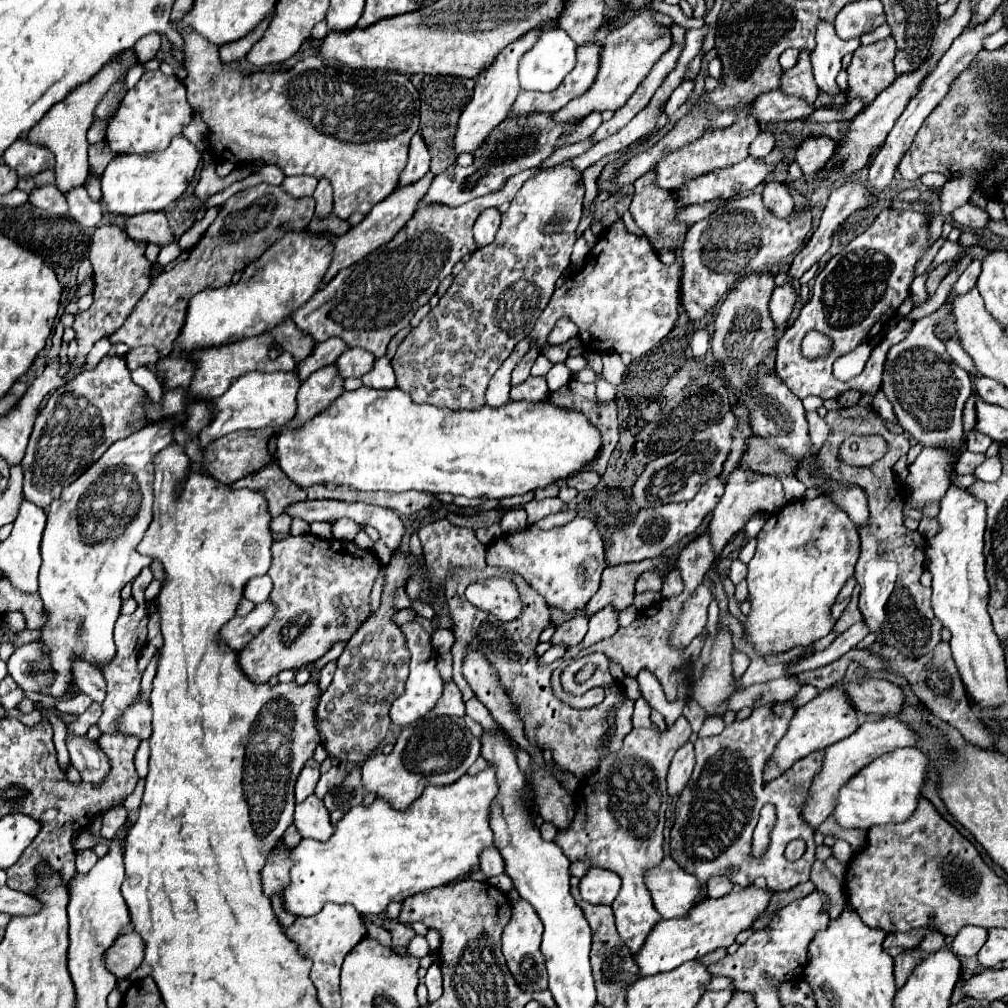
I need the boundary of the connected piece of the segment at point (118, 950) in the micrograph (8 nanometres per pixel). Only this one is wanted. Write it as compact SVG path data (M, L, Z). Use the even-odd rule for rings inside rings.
M137 931L125 933L117 937L107 953L107 969L115 973L119 979L129 977L143 961L145 955L145 941Z

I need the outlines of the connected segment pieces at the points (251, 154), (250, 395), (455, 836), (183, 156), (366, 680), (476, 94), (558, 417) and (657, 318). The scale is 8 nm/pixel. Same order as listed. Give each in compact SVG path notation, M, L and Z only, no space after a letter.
M187 29L187 31L183 31L183 41L185 41L185 63L187 63L187 73L189 73L187 75L187 99L189 99L193 109L201 111L203 121L209 127L209 137L213 137L213 141L219 141L219 143L211 143L217 157L235 159L235 161L263 159L265 163L279 165L285 171L285 175L313 175L317 179L319 177L329 177L329 181L333 185L333 191L335 191L333 215L337 215L341 219L347 219L355 211L367 215L375 203L383 201L389 193L395 191L395 187L399 183L399 175L407 165L409 141L419 129L419 107L421 107L421 99L419 99L421 95L405 75L401 75L401 73L353 73L353 71L345 71L345 67L339 67L335 63L323 63L323 61L317 61L317 65L313 67L313 57L307 57L307 59L299 61L295 67L291 67L287 71L273 71L273 73L257 71L249 77L243 77L239 71L225 69L219 63L219 47L205 41L201 35Z
M297 369L293 371L275 371L275 373L245 373L233 385L227 389L225 395L217 397L215 401L215 417L205 427L205 431L199 433L201 447L207 447L209 441L219 439L231 431L239 429L263 429L263 427L273 427L279 431L289 419L293 419L295 409L297 409L297 391L301 387Z
M489 763L481 773L477 775L461 775L455 783L451 785L429 785L425 787L423 795L405 811L397 811L397 809L391 809L385 801L379 801L375 799L369 807L353 807L345 813L345 817L335 825L335 833L329 841L325 843L319 843L319 841L309 841L309 839L301 839L301 843L297 847L293 847L291 851L291 857L295 859L295 865L291 869L291 885L283 891L283 903L285 903L285 909L293 915L303 915L303 917L309 917L309 915L315 915L323 909L325 903L351 903L361 915L369 915L369 913L383 913L385 907L391 903L391 901L403 901L405 897L411 897L407 893L421 893L425 889L433 889L433 887L439 887L439 885L447 885L451 881L455 881L457 877L463 877L463 875L469 875L477 865L479 865L479 857L485 849L489 847L495 847L495 839L493 839L493 831L489 827L489 817L491 817L491 805L495 801L499 793L499 783L497 783L497 769Z
M175 137L165 151L145 155L117 155L101 177L101 201L113 215L139 215L145 211L161 211L181 197L193 179L201 161L201 151L185 137Z
M397 549L391 555L391 561L385 565L385 583L379 609L369 615L359 631L347 641L341 657L337 659L335 677L329 689L319 697L317 729L325 739L325 749L341 763L347 763L351 767L367 761L381 745L391 725L389 709L407 685L411 653L405 645L401 627L393 621L393 615L397 613L393 601L397 589L407 585L411 571L413 561L409 559L409 555Z
M537 27L529 33L525 33L523 37L519 37L517 41L513 41L511 45L507 45L495 59L491 65L487 65L481 75L477 77L477 83L475 83L475 91L473 91L473 97L471 101L467 103L465 111L461 113L459 117L459 123L457 123L457 135L455 135L455 153L471 153L473 149L477 149L477 145L481 145L481 141L485 141L485 137L491 133L491 129L495 125L499 125L507 113L511 111L511 105L513 101L517 99L521 87L519 87L519 75L517 75L517 69L519 69L519 59L523 53L527 53L535 43L537 39L541 37L545 29Z
M361 387L361 389L345 391L343 395L339 395L325 411L321 411L313 419L305 421L299 429L291 427L287 423L277 437L275 459L277 459L279 467L283 469L283 473L301 489L309 489L309 487L321 485L321 483L333 483L333 485L349 485L349 487L355 487L359 491L397 491L399 493L399 491L415 489L415 491L429 491L429 493L451 493L451 495L465 495L465 497L485 495L489 499L503 499L503 497L523 495L529 491L535 491L537 487L547 487L555 479L563 479L563 477L569 477L569 475L581 471L585 463L593 461L599 447L601 447L601 435L597 435L597 429L593 429L593 425L585 419L583 413L559 409L547 401L539 401L539 403L509 401L503 407L487 407L485 405L485 407L475 409L475 411L449 411L449 409L439 409L433 405L417 405L407 397L407 393L403 393L397 387L389 389L389 391Z
M617 219L595 243L583 267L577 269L573 279L565 279L565 283L555 289L551 301L529 334L530 339L537 341L540 350L549 346L548 336L561 317L567 317L579 327L579 337L585 349L599 353L627 351L633 355L633 359L637 359L643 353L647 353L651 347L655 347L673 329L679 317L679 265L675 263L671 267L665 267L659 261L655 249L649 245L649 241L645 237L629 233L625 229L623 219Z

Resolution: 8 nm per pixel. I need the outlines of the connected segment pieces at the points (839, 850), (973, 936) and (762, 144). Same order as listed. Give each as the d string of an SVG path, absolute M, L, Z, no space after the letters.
M837 841L835 845L833 845L833 855L835 857L839 857L839 861L843 861L843 863L847 863L849 859L851 859L851 847L845 843L845 841Z
M965 925L955 937L953 937L953 943L951 943L951 951L955 955L965 955L965 957L971 957L971 955L977 955L981 945L985 943L985 929L983 927L973 927L973 925Z
M761 131L755 141L749 145L749 155L751 157L765 157L771 153L771 149L775 147L775 137L771 131Z

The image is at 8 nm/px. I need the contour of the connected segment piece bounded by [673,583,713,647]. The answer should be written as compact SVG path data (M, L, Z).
M701 583L699 589L685 601L683 613L673 629L673 645L677 647L687 647L697 633L705 629L707 623L707 607L713 599L713 591L707 583Z

